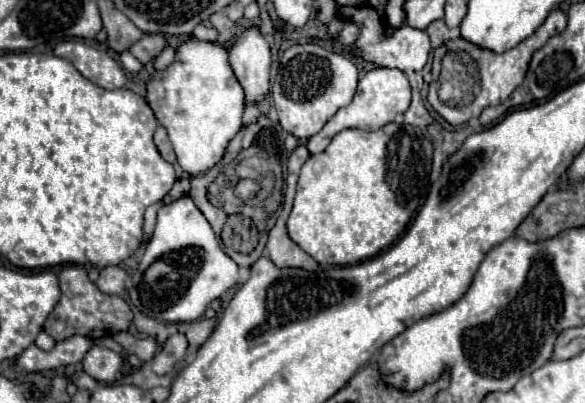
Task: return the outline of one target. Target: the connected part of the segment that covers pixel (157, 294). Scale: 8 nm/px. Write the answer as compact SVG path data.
M184 196L158 210L158 220L154 226L152 240L148 242L144 258L134 274L134 286L130 288L130 300L142 314L150 318L160 316L160 320L166 320L166 322L192 322L204 314L206 306L212 300L222 296L228 288L236 286L236 282L238 282L236 262L230 256L226 256L224 250L220 248L218 238L214 230L210 228L206 216L196 208L190 196Z

